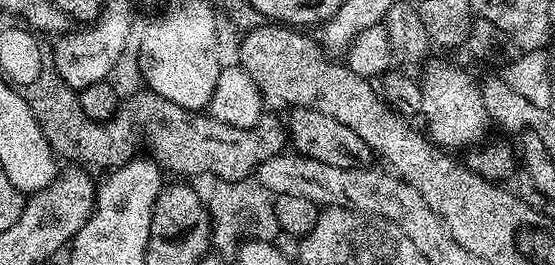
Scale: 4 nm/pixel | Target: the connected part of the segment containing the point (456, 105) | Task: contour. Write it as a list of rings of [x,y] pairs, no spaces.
[[[444,60],[430,63],[423,65],[424,77],[420,76],[418,80],[421,90],[419,111],[424,114],[424,120],[428,123],[427,135],[433,144],[445,150],[468,150],[479,145],[485,139],[484,131],[490,128],[480,84],[472,81],[471,74],[463,72],[456,64],[447,64]]]

